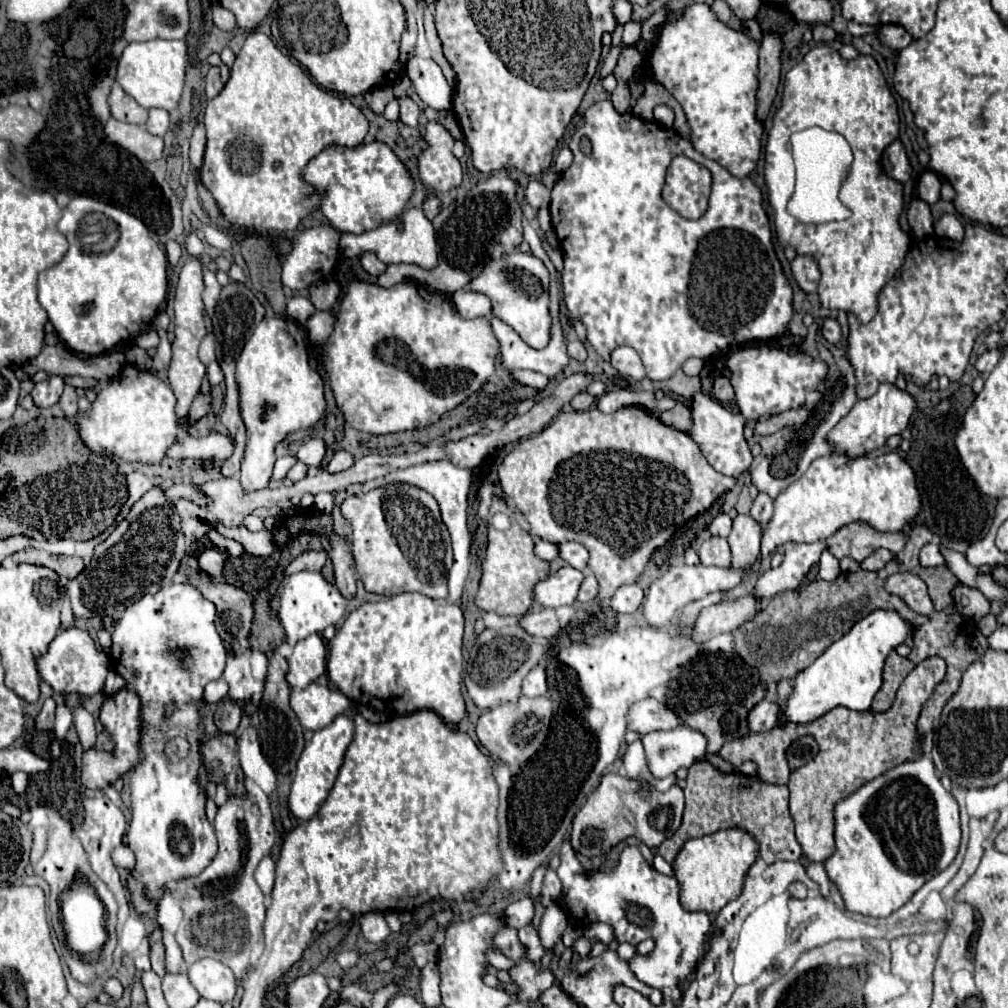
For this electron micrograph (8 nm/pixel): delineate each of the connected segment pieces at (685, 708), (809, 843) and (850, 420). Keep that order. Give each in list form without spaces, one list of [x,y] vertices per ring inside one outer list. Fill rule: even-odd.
[[[703,652],[691,664],[685,666],[683,674],[677,678],[675,690],[671,690],[667,704],[679,712],[679,716],[691,728],[699,730],[707,738],[707,752],[719,752],[721,744],[731,740],[741,740],[751,734],[747,724],[749,710],[761,702],[767,694],[757,668],[745,664],[735,654],[725,652]]]
[[[931,656],[915,666],[915,670],[899,686],[897,698],[887,712],[855,712],[847,708],[833,708],[825,716],[809,724],[785,722],[793,728],[793,736],[811,734],[819,744],[819,754],[813,762],[791,772],[789,792],[791,792],[791,816],[795,820],[795,834],[803,848],[803,854],[811,862],[825,862],[835,850],[833,838],[833,806],[861,788],[865,782],[885,774],[901,762],[911,762],[921,756],[921,736],[917,730],[917,718],[931,698],[933,690],[945,678],[945,662],[939,656]]]
[[[881,384],[871,398],[859,400],[853,406],[853,410],[829,432],[829,442],[833,442],[837,450],[847,452],[849,456],[861,456],[873,452],[881,448],[889,436],[901,434],[907,428],[915,408],[917,400],[907,390],[899,390],[895,384]]]

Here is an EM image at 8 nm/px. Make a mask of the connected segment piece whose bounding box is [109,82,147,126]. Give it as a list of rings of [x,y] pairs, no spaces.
[[[117,82],[111,90],[109,106],[111,106],[113,118],[117,118],[119,122],[129,122],[129,124],[137,124],[137,126],[145,126],[145,122],[147,122],[147,110],[141,104],[137,104],[135,98],[125,94]]]

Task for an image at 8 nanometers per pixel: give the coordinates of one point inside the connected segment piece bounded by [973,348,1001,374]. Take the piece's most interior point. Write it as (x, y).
(986, 362)

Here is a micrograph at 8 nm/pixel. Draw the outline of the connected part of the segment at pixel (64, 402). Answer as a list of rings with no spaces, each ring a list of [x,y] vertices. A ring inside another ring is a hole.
[[[67,384],[65,390],[63,390],[63,396],[61,396],[61,400],[59,400],[59,406],[63,408],[63,412],[65,412],[67,418],[73,418],[73,416],[77,414],[77,400],[79,400],[77,390]]]

